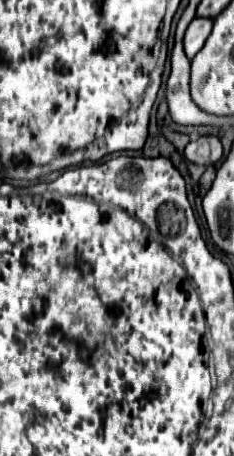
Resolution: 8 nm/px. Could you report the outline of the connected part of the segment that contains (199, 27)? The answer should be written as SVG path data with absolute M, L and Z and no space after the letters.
M195 17L191 21L191 25L187 27L187 33L185 33L185 53L189 59L193 59L197 55L197 51L205 45L211 29L213 29L213 19Z

